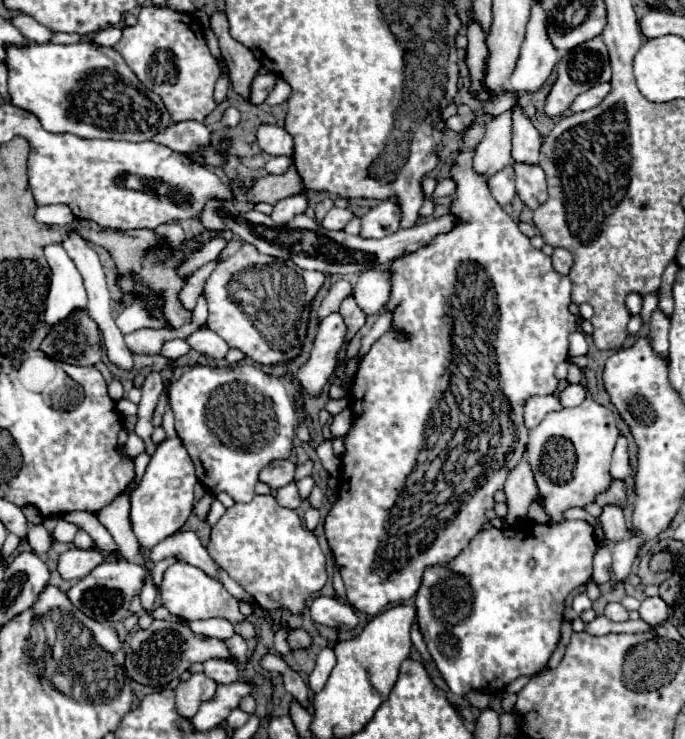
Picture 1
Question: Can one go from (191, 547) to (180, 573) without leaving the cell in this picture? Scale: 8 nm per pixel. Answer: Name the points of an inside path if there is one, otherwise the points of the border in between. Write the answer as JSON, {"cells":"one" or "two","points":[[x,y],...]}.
{"cells":"two","points":[[177,562],[184,562],[185,564],[200,568],[207,576],[220,582],[225,587],[225,590],[240,603]]}

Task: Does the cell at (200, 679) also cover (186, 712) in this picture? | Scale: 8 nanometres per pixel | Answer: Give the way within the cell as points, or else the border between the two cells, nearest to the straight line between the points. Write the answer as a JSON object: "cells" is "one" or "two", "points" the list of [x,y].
{"cells":"one","points":[[193,695]]}

